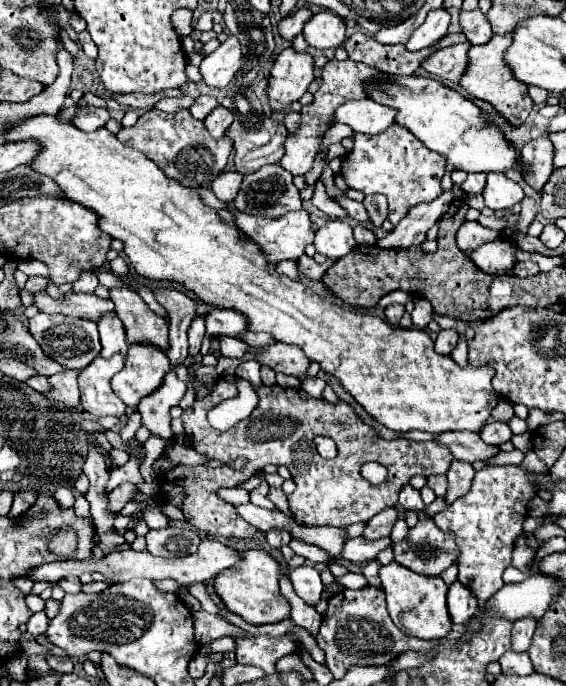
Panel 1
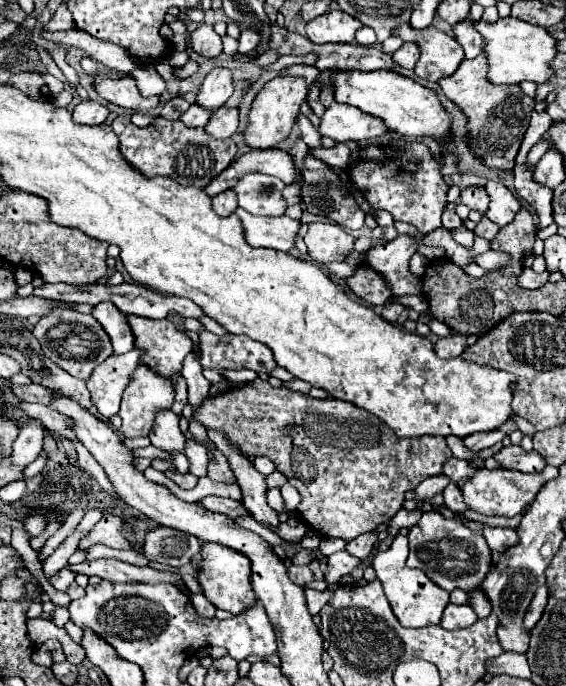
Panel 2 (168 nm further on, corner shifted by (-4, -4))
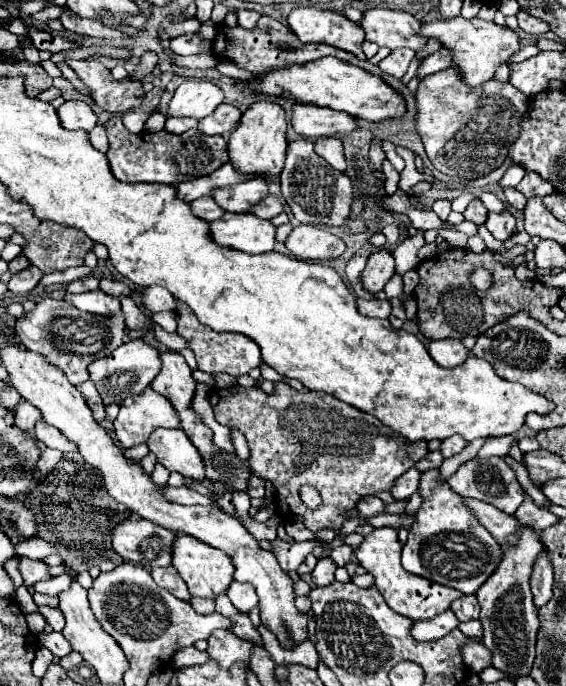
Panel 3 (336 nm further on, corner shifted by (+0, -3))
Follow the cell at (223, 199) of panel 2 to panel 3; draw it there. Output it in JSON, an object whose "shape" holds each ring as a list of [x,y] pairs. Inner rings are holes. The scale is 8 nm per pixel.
{"shape":[[[201,197],[197,201],[191,201],[193,213],[205,221],[217,221],[223,215],[223,209],[217,205],[217,201],[213,201],[213,197]]]}

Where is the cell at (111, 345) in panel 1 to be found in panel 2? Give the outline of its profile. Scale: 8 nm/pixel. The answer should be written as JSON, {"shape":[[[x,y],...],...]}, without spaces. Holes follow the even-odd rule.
{"shape":[[[101,302],[91,310],[91,314],[109,334],[111,344],[113,344],[113,354],[125,354],[135,348],[135,338],[133,338],[131,326],[129,326],[125,314],[121,314],[117,310],[117,306],[113,306],[111,302]]]}

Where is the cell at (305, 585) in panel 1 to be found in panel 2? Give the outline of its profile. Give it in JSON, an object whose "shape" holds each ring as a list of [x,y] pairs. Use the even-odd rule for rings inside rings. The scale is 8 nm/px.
{"shape":[[[291,564],[287,572],[289,572],[289,578],[293,582],[297,582],[299,586],[303,586],[305,582],[313,582],[313,574],[311,574],[311,570],[307,566],[295,566],[295,564]]]}

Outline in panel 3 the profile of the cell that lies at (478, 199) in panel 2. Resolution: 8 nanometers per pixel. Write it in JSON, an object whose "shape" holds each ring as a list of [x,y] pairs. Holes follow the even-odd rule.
{"shape":[[[473,199],[473,201],[467,205],[467,209],[463,211],[463,215],[465,215],[467,221],[473,221],[475,225],[481,225],[481,223],[485,223],[485,219],[487,219],[487,209],[485,209],[485,205],[483,205],[479,199]]]}

